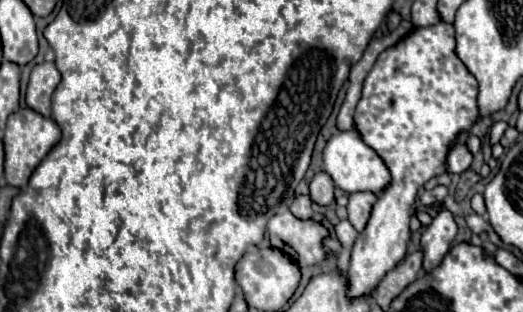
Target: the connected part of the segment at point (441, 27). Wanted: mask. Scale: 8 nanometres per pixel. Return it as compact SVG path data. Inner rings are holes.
M438 22L434 26L426 28L412 28L398 44L386 48L370 74L366 76L362 84L362 98L354 112L354 126L362 140L374 148L374 152L384 160L384 164L390 170L390 184L378 194L366 228L358 234L350 268L348 268L348 292L350 296L362 296L368 294L378 286L378 282L384 278L386 272L390 272L406 254L406 246L410 240L410 210L416 200L418 188L424 186L430 178L436 174L446 172L446 156L456 140L458 134L470 132L474 122L480 116L478 110L478 82L468 72L468 68L462 64L462 60L456 56L456 44L454 44L454 26L446 22Z

